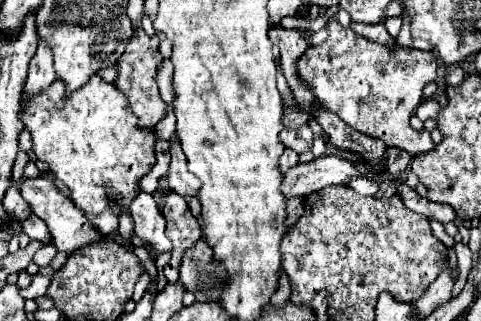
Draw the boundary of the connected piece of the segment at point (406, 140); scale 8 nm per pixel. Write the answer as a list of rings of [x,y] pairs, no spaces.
[[[335,16],[329,18],[327,30],[329,30],[329,38],[319,46],[309,46],[297,62],[297,72],[315,90],[315,100],[321,106],[325,106],[327,110],[335,112],[345,124],[349,124],[357,132],[363,132],[371,138],[379,138],[387,146],[403,148],[411,156],[431,150],[433,148],[431,134],[425,128],[423,130],[413,130],[409,126],[409,118],[423,100],[425,84],[429,84],[437,78],[437,58],[435,58],[435,54],[433,52],[423,52],[423,50],[401,48],[397,44],[393,44],[393,46],[375,44],[375,42],[355,34],[351,28],[343,28],[337,22]]]

